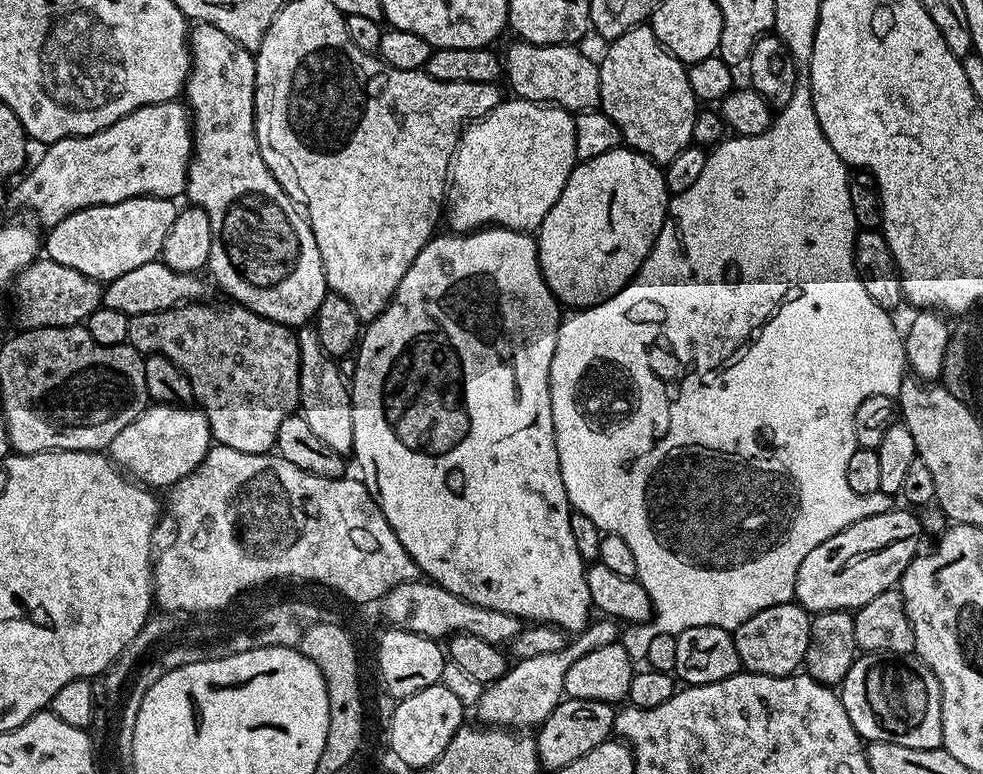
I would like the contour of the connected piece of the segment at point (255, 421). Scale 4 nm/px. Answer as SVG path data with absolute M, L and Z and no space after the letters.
M193 302L183 306L158 310L150 314L138 314L130 316L130 330L128 331L128 343L141 354L155 354L170 358L174 366L178 366L186 374L186 378L192 387L192 399L198 405L201 412L206 414L210 422L212 439L215 443L225 444L234 450L242 450L246 454L262 454L263 452L272 452L276 447L278 438L278 426L286 422L288 416L293 415L300 406L300 351L296 341L296 332L287 324L279 324L273 320L268 320L265 316L254 314L249 308L243 306L228 306L232 308L215 308L209 302Z

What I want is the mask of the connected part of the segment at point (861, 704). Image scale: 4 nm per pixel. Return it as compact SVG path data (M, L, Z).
M899 652L857 655L843 684L839 685L838 695L846 714L850 714L854 730L865 741L894 742L918 750L943 745L938 678L918 658Z

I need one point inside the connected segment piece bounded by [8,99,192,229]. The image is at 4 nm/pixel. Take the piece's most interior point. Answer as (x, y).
(146, 153)

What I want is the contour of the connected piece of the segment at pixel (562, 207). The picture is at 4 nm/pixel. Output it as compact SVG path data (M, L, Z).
M621 146L606 154L598 154L598 158L579 161L568 175L558 202L554 202L541 222L536 240L540 269L557 301L564 306L572 304L568 306L576 310L591 308L594 304L609 300L615 292L626 287L650 254L668 216L669 203L670 193L664 181L664 168L641 152Z

